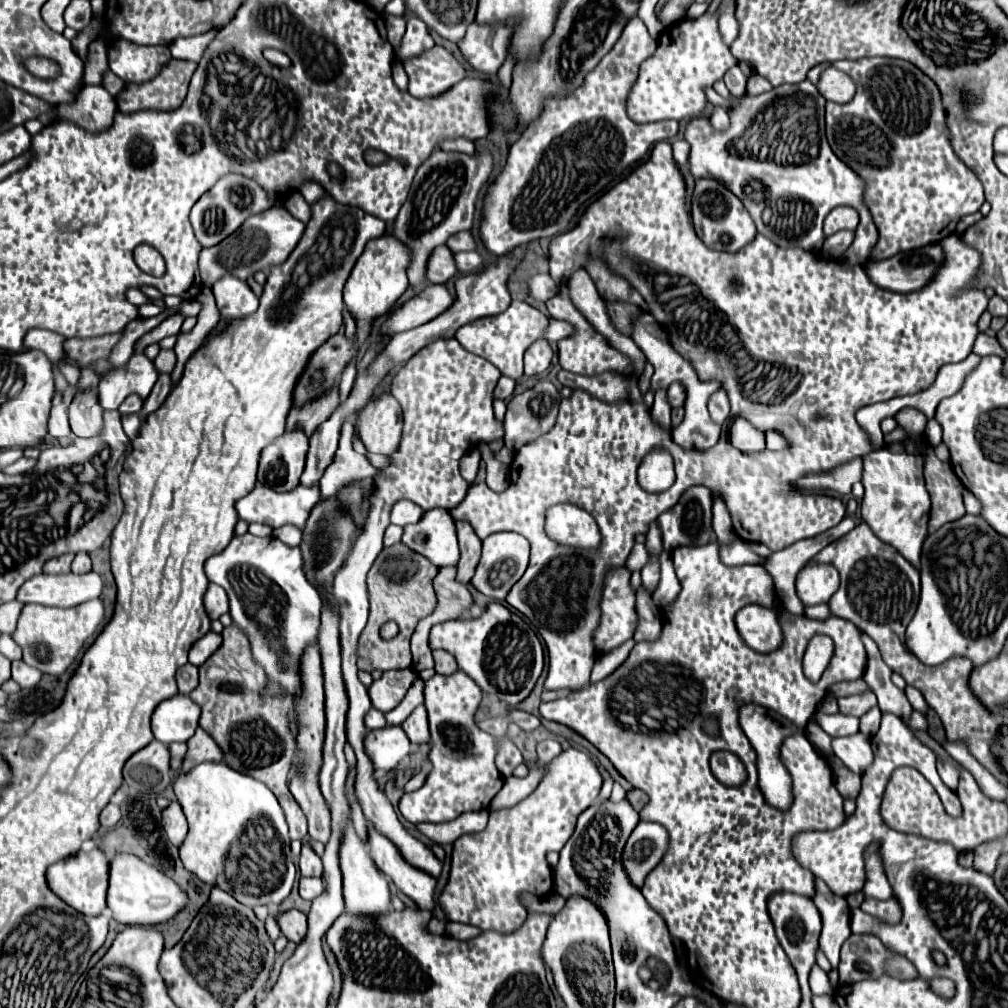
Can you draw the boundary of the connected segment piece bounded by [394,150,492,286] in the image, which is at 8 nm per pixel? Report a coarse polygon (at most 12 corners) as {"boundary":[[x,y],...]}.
{"boundary":[[434,152],[416,172],[394,234],[412,248],[430,252],[472,228],[490,152]]}

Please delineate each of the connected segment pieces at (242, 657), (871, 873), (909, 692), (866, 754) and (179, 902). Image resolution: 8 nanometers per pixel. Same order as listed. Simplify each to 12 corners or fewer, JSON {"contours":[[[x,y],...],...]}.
{"contours":[[[232,624],[190,698],[230,768],[264,782],[290,838],[306,820],[288,790],[292,700]],[[878,846],[866,850],[866,898],[888,900],[886,880]],[[916,688],[904,692],[914,710],[928,714],[928,704]],[[860,732],[850,736],[850,750],[838,750],[838,758],[856,774],[872,762],[868,742]],[[110,860],[106,902],[120,924],[158,924],[186,906],[166,874]]]}

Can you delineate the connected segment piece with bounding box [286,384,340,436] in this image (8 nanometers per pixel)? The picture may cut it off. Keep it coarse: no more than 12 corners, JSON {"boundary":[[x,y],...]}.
{"boundary":[[334,390],[294,406],[286,430],[302,428],[308,436],[338,408]]}

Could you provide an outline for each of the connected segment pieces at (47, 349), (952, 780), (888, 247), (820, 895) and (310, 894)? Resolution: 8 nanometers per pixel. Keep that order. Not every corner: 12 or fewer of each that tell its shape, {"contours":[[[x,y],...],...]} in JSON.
{"contours":[[[30,330],[24,348],[42,350],[50,360],[62,358],[64,338],[50,330]],[[912,730],[923,744],[936,752],[942,782],[956,790],[960,764],[928,732]],[[860,58],[826,102],[864,180],[870,260],[954,234],[984,190],[948,142],[936,84]],[[815,877],[822,914],[820,946],[838,968],[850,936],[850,906]],[[300,878],[300,896],[314,900],[324,890],[320,878]]]}

